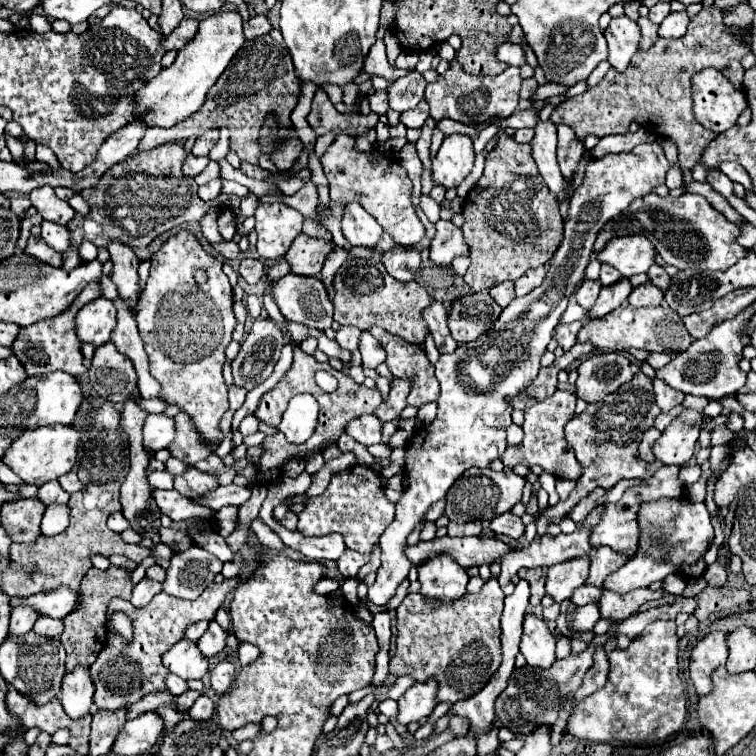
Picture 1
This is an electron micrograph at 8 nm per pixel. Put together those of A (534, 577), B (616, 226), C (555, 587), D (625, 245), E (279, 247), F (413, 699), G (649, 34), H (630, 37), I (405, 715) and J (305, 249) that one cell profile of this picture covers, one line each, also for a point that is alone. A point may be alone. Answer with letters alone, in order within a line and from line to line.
A
B
C
D
E
F I
G
H
J

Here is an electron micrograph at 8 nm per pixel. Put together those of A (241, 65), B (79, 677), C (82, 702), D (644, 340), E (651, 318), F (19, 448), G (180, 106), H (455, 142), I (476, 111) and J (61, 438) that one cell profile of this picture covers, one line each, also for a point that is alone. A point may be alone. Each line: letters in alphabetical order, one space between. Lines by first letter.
A
B C
D E
F J
G
H
I

